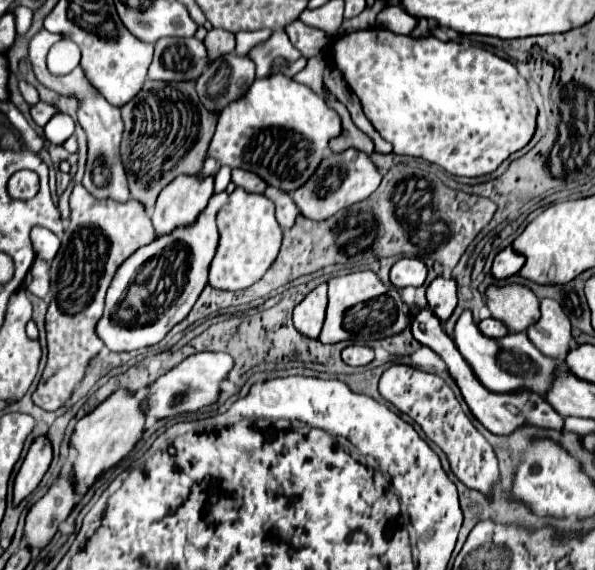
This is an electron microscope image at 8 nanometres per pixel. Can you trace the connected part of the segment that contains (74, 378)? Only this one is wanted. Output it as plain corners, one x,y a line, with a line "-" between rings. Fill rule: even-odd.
81,184
71,192
71,222
61,248
51,262
51,302
47,310
49,358
31,400
43,410
57,410
85,376
89,360
103,350
95,326
103,314
105,292
117,268
141,246
153,240
153,224
145,208
135,200
113,202
93,198

